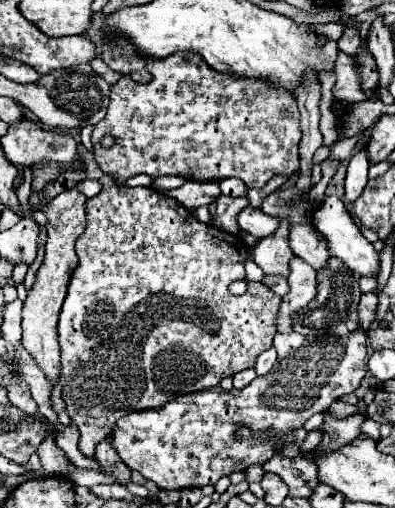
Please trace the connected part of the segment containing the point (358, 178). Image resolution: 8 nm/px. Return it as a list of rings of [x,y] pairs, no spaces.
[[[361,147],[351,157],[349,167],[347,167],[347,177],[345,177],[345,199],[347,201],[353,203],[363,193],[367,185],[367,169],[369,169],[369,161],[365,155],[365,147]]]

